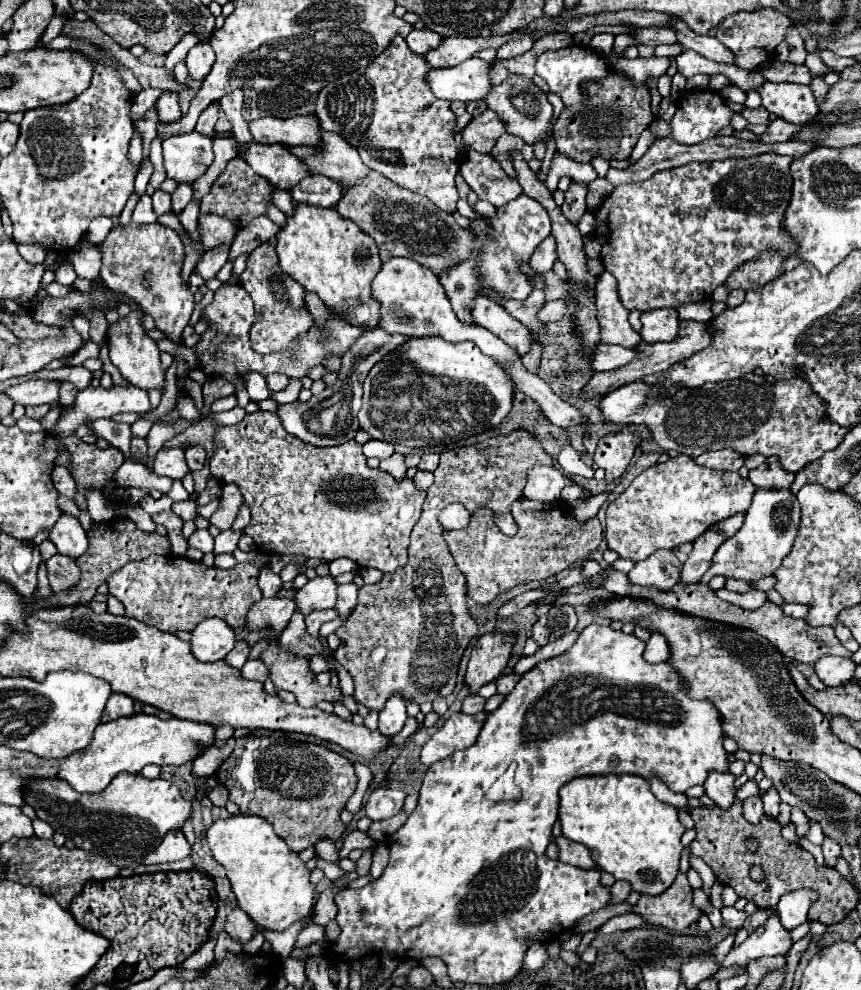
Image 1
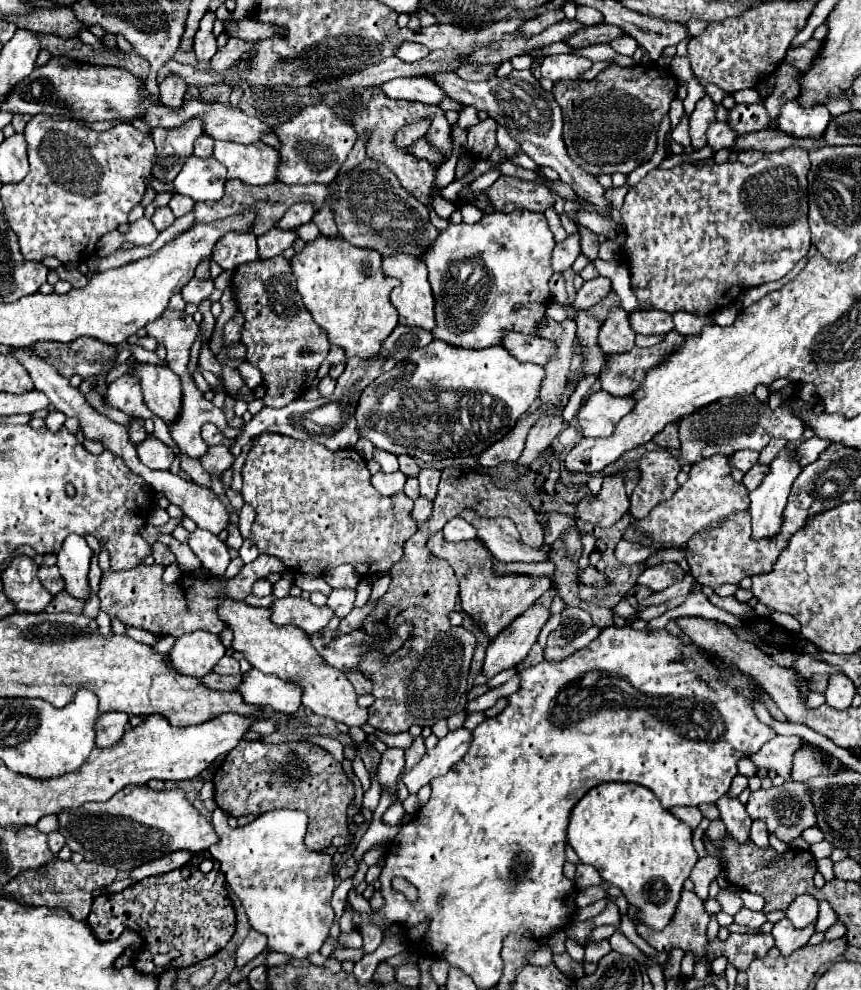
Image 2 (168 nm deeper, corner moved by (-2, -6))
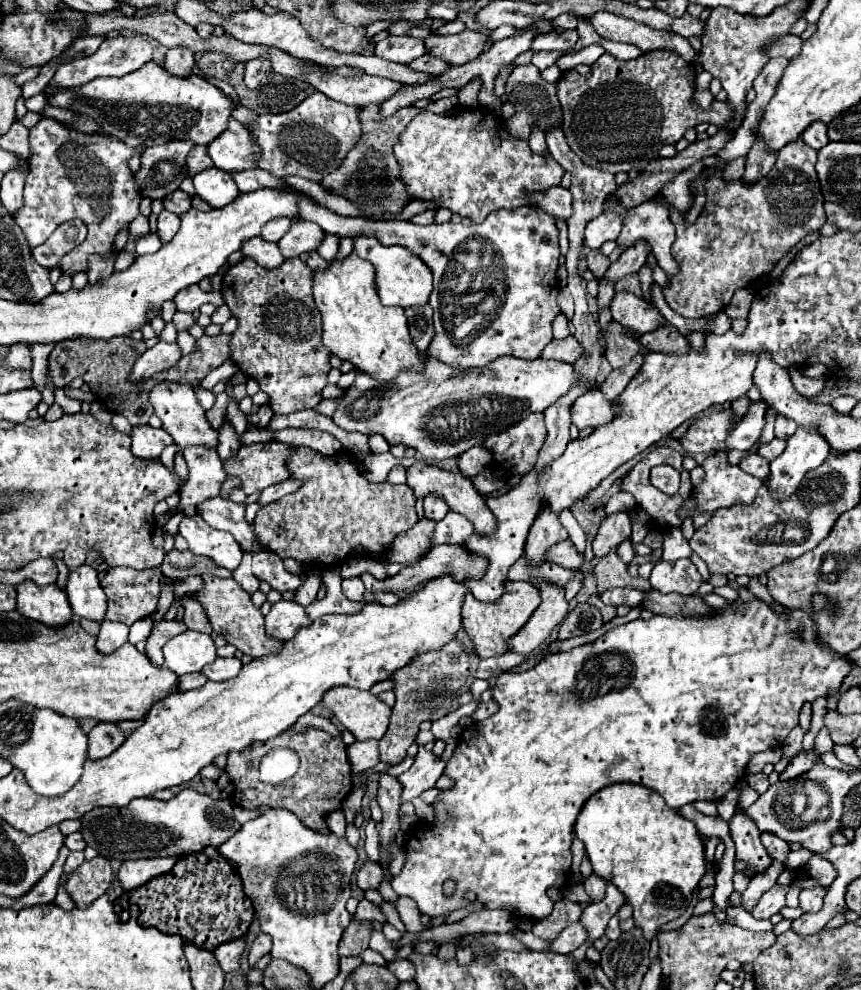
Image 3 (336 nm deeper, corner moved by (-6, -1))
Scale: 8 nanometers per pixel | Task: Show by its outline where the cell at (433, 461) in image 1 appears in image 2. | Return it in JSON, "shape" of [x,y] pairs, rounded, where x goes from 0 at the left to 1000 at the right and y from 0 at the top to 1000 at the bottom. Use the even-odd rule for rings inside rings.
{"shape":[[[489,475],[484,479],[484,485],[487,485],[487,495],[489,495],[489,501],[496,503],[496,505],[505,505],[508,501],[508,489],[510,489],[510,483],[512,483],[512,477],[510,475]]]}

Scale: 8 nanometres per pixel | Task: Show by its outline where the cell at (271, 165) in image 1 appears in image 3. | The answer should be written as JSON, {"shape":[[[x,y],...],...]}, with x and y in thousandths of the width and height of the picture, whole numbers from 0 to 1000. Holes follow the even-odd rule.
{"shape":[[[268,120],[266,128],[247,144],[243,144],[243,159],[250,169],[271,175],[298,171],[303,153],[294,134],[275,120]]]}

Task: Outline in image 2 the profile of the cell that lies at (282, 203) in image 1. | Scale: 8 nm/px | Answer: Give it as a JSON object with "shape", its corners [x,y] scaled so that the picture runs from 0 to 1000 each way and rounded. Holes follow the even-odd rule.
{"shape":[[[359,224],[359,226],[354,226],[354,228],[350,228],[347,232],[347,238],[354,242],[354,244],[364,244],[366,240],[370,240],[373,238],[373,234],[370,234],[370,230],[364,226],[364,224]]]}

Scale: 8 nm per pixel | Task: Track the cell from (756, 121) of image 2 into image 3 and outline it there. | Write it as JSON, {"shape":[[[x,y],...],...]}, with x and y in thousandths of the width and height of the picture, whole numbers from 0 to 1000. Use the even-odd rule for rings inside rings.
{"shape":[[[763,49],[747,54],[740,60],[721,62],[710,54],[700,54],[693,64],[686,66],[686,78],[672,76],[668,70],[656,72],[647,82],[647,98],[654,108],[654,134],[663,148],[663,153],[684,169],[719,175],[719,173],[744,173],[749,171],[756,161],[763,159],[765,151],[775,144],[786,144],[798,130],[821,122],[833,126],[835,130],[851,120],[851,112],[847,112],[847,104],[828,102],[826,112],[807,112],[803,108],[805,98],[805,80],[807,72],[805,66],[793,62],[786,54]]]}

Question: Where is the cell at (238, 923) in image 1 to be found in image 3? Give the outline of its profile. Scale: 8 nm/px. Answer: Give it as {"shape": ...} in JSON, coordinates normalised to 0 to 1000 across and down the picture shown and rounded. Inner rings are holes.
{"shape":[[[301,942],[298,948],[296,948],[296,951],[292,953],[292,957],[289,957],[289,977],[294,979],[296,973],[298,973],[308,963],[312,963],[312,961],[315,961],[315,948],[312,948],[312,944]]]}

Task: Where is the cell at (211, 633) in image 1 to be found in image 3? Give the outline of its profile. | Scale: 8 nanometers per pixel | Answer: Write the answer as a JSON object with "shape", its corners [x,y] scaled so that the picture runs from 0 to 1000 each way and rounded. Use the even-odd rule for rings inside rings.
{"shape":[[[215,637],[196,645],[189,654],[189,662],[192,674],[196,674],[206,682],[233,678],[238,672],[252,666],[247,643],[231,637]]]}

